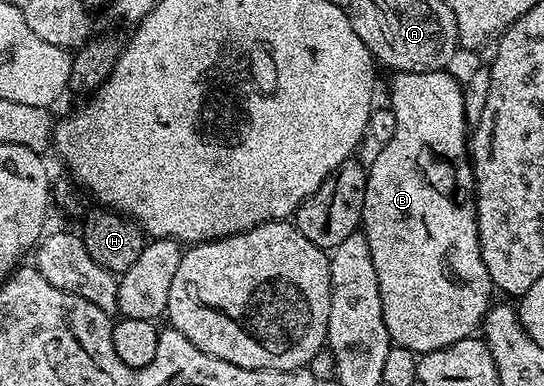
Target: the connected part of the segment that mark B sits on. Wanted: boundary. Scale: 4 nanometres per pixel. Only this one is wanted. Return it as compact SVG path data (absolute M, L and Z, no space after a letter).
M435 69L425 73L398 73L392 76L392 101L390 108L394 111L396 126L394 139L375 151L376 158L367 166L368 182L366 183L366 203L362 207L362 232L368 240L370 259L374 263L374 271L378 275L378 291L382 295L382 319L386 319L386 331L390 335L393 346L408 349L415 355L423 355L430 351L450 347L450 343L458 343L462 339L473 336L481 328L482 322L490 306L493 304L494 286L490 279L490 271L486 271L486 263L480 250L480 236L476 222L476 177L472 173L470 160L470 126L464 115L464 91L461 82L455 81L444 69Z

